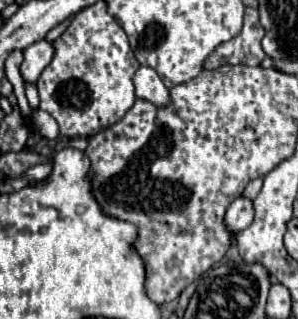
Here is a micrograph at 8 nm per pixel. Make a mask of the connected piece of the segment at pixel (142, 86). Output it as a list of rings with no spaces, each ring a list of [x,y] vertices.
[[[139,67],[133,75],[135,93],[139,99],[151,101],[155,105],[167,105],[169,103],[169,89],[159,79],[157,71],[151,67]]]

